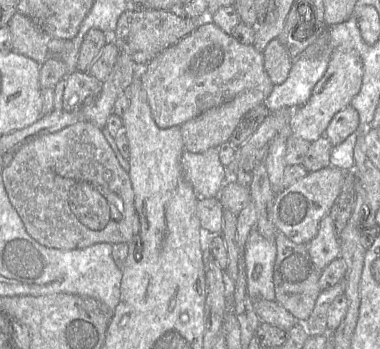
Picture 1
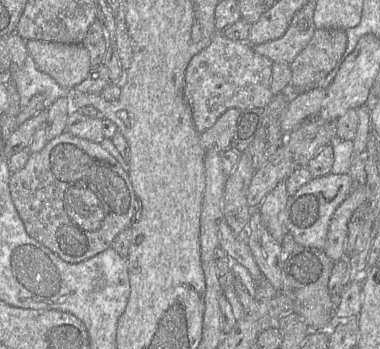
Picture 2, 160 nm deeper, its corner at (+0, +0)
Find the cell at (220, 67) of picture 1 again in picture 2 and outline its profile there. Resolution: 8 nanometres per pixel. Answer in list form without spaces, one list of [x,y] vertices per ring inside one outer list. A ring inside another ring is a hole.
[[[216,32],[210,45],[192,57],[185,71],[184,96],[191,108],[196,130],[199,133],[207,131],[223,113],[232,108],[266,108],[274,96],[270,89],[272,65],[270,59],[257,53],[248,42],[233,41],[222,32]]]

